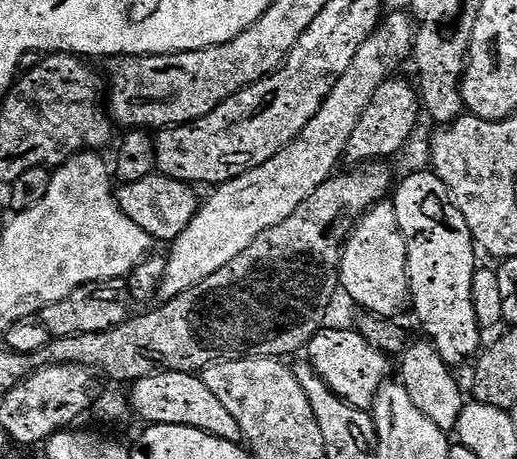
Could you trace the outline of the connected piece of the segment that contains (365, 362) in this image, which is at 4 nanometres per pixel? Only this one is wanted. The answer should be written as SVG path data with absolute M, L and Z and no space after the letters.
M322 326L311 338L307 349L308 364L340 400L346 400L353 408L372 409L378 390L390 379L390 357L371 346L352 327L329 327Z

